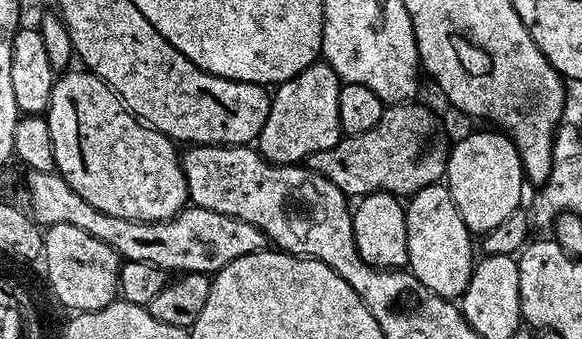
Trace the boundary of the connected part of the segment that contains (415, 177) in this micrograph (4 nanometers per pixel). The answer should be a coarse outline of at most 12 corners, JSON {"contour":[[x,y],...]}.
{"contour":[[390,104],[308,168],[348,196],[413,196],[446,176],[434,111]]}

